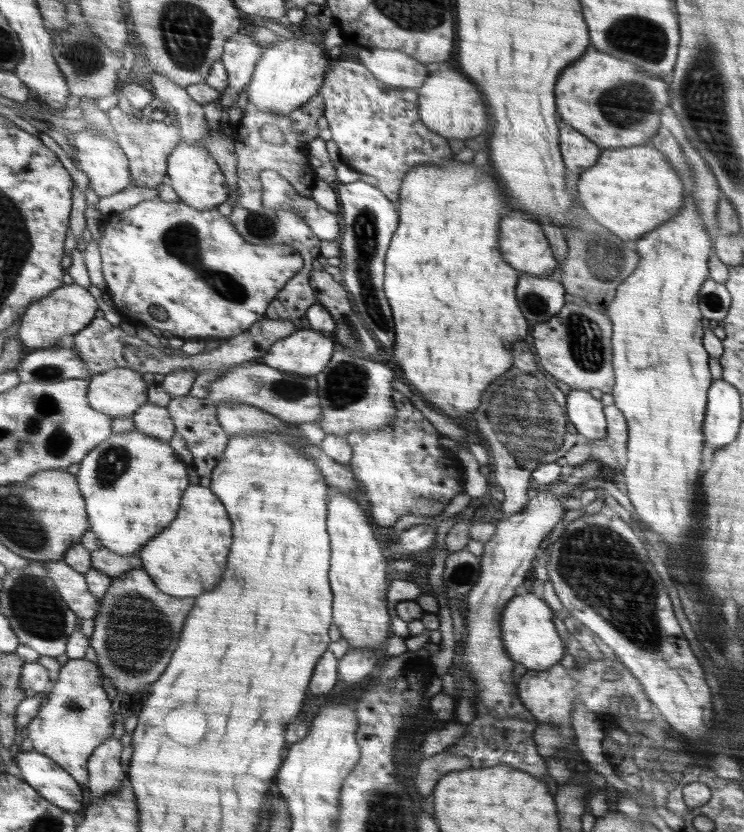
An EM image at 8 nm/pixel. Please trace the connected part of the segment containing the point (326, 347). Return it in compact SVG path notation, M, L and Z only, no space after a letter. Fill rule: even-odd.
M306 326L272 344L261 359L263 363L284 372L304 376L318 375L334 354L334 337Z

